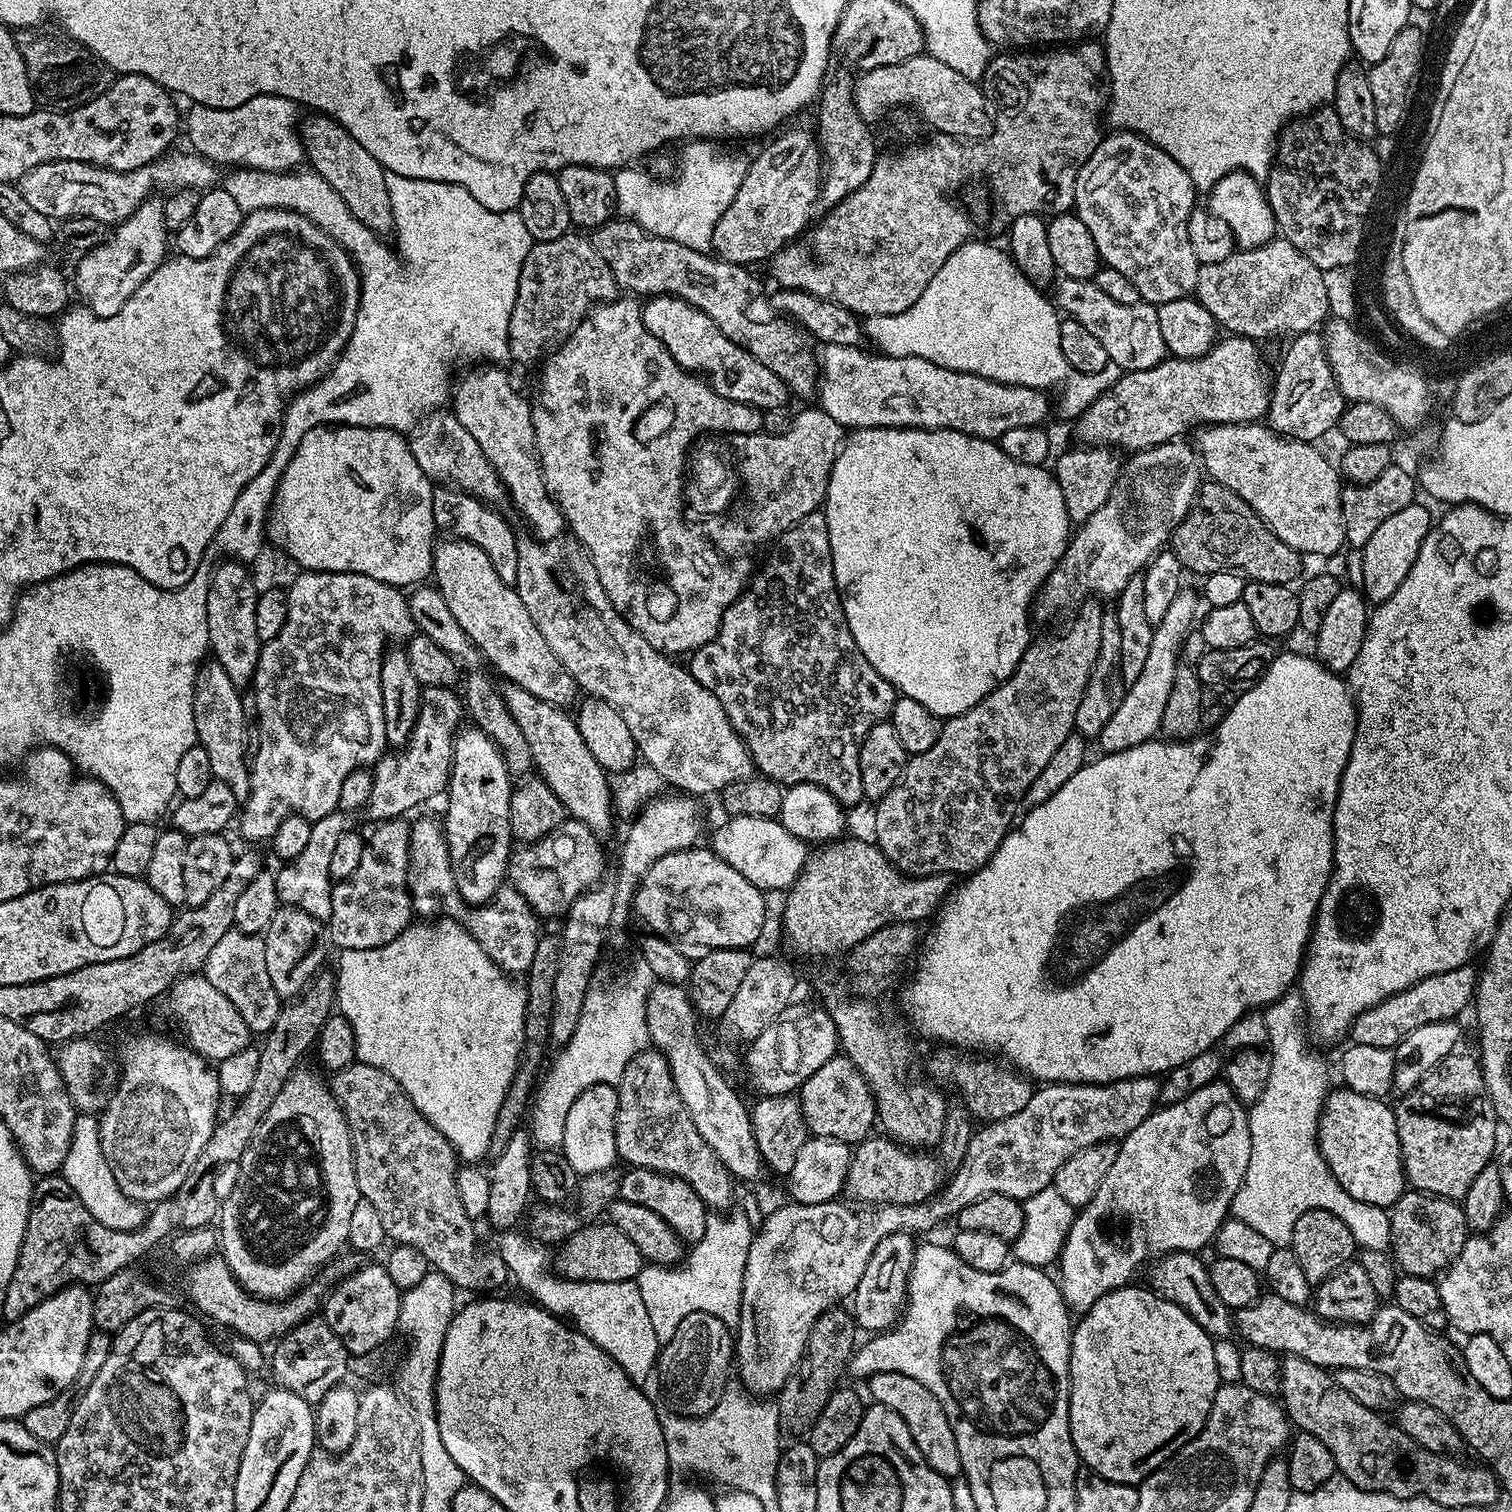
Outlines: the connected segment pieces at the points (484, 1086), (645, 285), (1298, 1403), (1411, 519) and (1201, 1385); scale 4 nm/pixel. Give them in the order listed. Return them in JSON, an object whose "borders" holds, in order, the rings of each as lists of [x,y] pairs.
{"borders":[[[[448,920],[445,924],[440,924],[437,928],[427,928],[424,924],[413,922],[408,925],[408,929],[403,932],[398,938],[394,938],[390,942],[386,942],[386,946],[378,946],[370,950],[350,950],[343,949],[339,953],[340,961],[334,967],[334,975],[336,978],[336,1004],[338,1005],[339,1015],[346,1017],[350,1022],[350,1026],[354,1030],[354,1038],[356,1039],[356,1059],[361,1064],[369,1064],[370,1066],[378,1066],[378,1070],[386,1070],[386,1074],[390,1074],[390,1078],[394,1078],[398,1082],[398,1086],[402,1086],[402,1090],[406,1090],[406,1094],[410,1098],[410,1102],[414,1102],[416,1109],[437,1128],[444,1137],[452,1144],[452,1149],[456,1151],[457,1157],[464,1162],[480,1162],[480,1159],[485,1159],[488,1156],[488,1147],[490,1146],[490,1138],[494,1134],[494,1122],[498,1118],[498,1110],[502,1106],[502,1098],[506,1098],[506,1090],[510,1086],[510,1078],[514,1078],[516,1067],[518,1066],[518,1058],[520,1051],[524,1045],[524,1019],[526,1018],[526,994],[527,987],[523,983],[520,984],[519,979],[513,978],[504,969],[498,967],[494,961],[486,954],[486,950],[482,950],[482,946],[468,933],[468,929],[463,923]]],[[[613,218],[607,220],[601,228],[591,233],[590,239],[594,250],[602,254],[602,262],[610,266],[610,270],[616,279],[617,289],[626,291],[636,298],[651,298],[653,296],[674,296],[677,300],[685,300],[690,306],[702,310],[706,318],[714,321],[714,326],[726,334],[739,348],[744,348],[762,366],[774,370],[782,382],[789,386],[793,397],[801,396],[804,402],[812,402],[818,396],[818,356],[810,343],[810,337],[799,324],[787,318],[772,318],[776,320],[755,320],[748,313],[748,292],[744,289],[745,265],[731,264],[721,260],[715,254],[690,250],[690,246],[682,246],[682,242],[674,242],[670,238],[662,238],[647,232],[645,228],[639,228],[635,222],[627,218]]],[[[1284,1356],[1281,1359],[1278,1396],[1289,1421],[1299,1431],[1314,1434],[1314,1438],[1321,1440],[1326,1450],[1334,1454],[1337,1473],[1350,1482],[1354,1482],[1354,1486],[1362,1490],[1385,1492],[1403,1500],[1424,1496],[1442,1506],[1454,1506],[1457,1510],[1462,1506],[1474,1506],[1478,1510],[1484,1510],[1490,1507],[1496,1499],[1501,1499],[1500,1481],[1496,1479],[1491,1468],[1480,1462],[1467,1464],[1464,1460],[1456,1460],[1460,1458],[1455,1455],[1426,1450],[1418,1446],[1418,1442],[1414,1442],[1414,1438],[1407,1436],[1395,1423],[1387,1424],[1380,1417],[1383,1415],[1377,1409],[1362,1406],[1358,1398],[1350,1398],[1350,1394],[1346,1394],[1346,1390],[1342,1390],[1342,1386],[1336,1384],[1335,1375],[1329,1369],[1314,1366],[1314,1362],[1306,1362],[1306,1358]]],[[[1414,502],[1405,509],[1398,510],[1392,517],[1386,518],[1361,549],[1360,588],[1371,605],[1382,603],[1398,590],[1398,586],[1409,574],[1422,542],[1434,523],[1434,516],[1431,516],[1429,510],[1420,503]]],[[[1136,1287],[1115,1288],[1075,1321],[1068,1367],[1068,1421],[1083,1467],[1114,1482],[1139,1485],[1202,1430],[1221,1382],[1213,1337],[1182,1306],[1174,1306],[1151,1287]]]]}

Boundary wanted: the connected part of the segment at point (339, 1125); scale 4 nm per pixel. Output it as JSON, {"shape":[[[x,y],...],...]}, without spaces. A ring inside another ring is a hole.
{"shape":[[[307,1066],[292,1072],[278,1098],[274,1098],[270,1110],[266,1110],[236,1170],[236,1181],[228,1196],[226,1192],[223,1197],[218,1217],[218,1244],[222,1255],[234,1278],[246,1291],[262,1300],[286,1300],[309,1283],[320,1267],[321,1271],[335,1260],[347,1245],[350,1218],[354,1206],[358,1206],[362,1199],[354,1166],[350,1126],[329,1081],[311,1072]]]}

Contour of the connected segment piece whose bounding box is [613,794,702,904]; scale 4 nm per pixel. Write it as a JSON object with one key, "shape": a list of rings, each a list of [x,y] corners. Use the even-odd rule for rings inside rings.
{"shape":[[[660,794],[643,806],[633,819],[626,840],[620,850],[618,872],[614,877],[614,900],[620,900],[620,892],[624,892],[624,884],[628,884],[628,901],[635,903],[636,891],[640,886],[640,878],[648,872],[650,866],[658,858],[666,854],[681,852],[682,849],[693,847],[702,830],[701,804],[695,797],[688,794]]]}

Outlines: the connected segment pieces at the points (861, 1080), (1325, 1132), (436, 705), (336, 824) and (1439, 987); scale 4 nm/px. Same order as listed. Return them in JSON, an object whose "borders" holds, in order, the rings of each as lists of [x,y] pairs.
{"borders":[[[[837,1054],[826,1062],[819,1070],[814,1070],[810,1078],[798,1090],[800,1108],[804,1112],[804,1121],[812,1136],[829,1136],[849,1146],[855,1146],[865,1139],[877,1127],[876,1097],[872,1094],[872,1088],[866,1082],[866,1078],[860,1073],[860,1068],[850,1062],[850,1058],[843,1054]]],[[[1345,1086],[1338,1088],[1337,1092],[1336,1089],[1329,1091],[1328,1097],[1324,1099],[1324,1109],[1320,1112],[1316,1141],[1322,1158],[1326,1166],[1330,1166],[1334,1178],[1338,1178],[1342,1190],[1350,1194],[1350,1198],[1358,1198],[1358,1202],[1370,1202],[1370,1206],[1378,1206],[1385,1210],[1391,1209],[1394,1201],[1406,1190],[1404,1163],[1398,1142],[1398,1126],[1393,1105],[1383,1104],[1386,1103],[1383,1099],[1366,1093],[1356,1093]]],[[[424,688],[425,703],[418,714],[418,722],[410,734],[406,746],[399,750],[385,751],[374,765],[372,789],[368,805],[362,809],[372,822],[383,822],[403,817],[404,812],[427,802],[448,787],[448,775],[452,769],[452,742],[465,719],[466,709],[459,695],[452,688]]],[[[339,810],[326,814],[326,818],[318,818],[312,821],[312,829],[310,830],[310,839],[308,839],[302,854],[298,854],[298,858],[289,860],[279,865],[280,869],[275,869],[276,877],[276,893],[280,896],[280,904],[301,908],[306,910],[306,914],[310,914],[314,918],[318,918],[321,922],[326,922],[330,918],[330,898],[332,897],[333,879],[330,874],[330,857],[334,851],[334,846],[342,838],[342,834],[353,831],[354,824],[353,813],[341,812]]],[[[1464,968],[1446,970],[1437,976],[1426,978],[1406,990],[1402,990],[1393,996],[1387,996],[1382,1002],[1370,1006],[1370,1010],[1362,1010],[1358,1018],[1354,1018],[1350,1029],[1352,1044],[1362,1046],[1376,1046],[1395,1050],[1399,1048],[1410,1034],[1414,1034],[1422,1026],[1453,1020],[1459,1017],[1459,1012],[1464,1007],[1473,1003],[1476,995],[1476,980],[1464,980],[1466,974]]]]}

